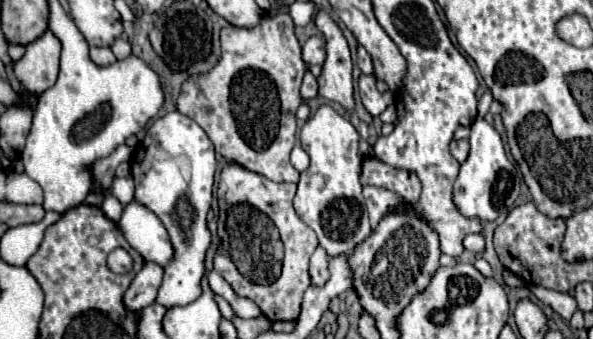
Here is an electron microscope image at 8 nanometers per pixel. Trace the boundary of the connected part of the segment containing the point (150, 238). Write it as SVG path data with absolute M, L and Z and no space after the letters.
M130 202L124 208L118 226L128 244L140 252L146 262L150 260L160 266L168 266L172 262L174 248L170 236L154 212L148 212L148 208L138 202Z

